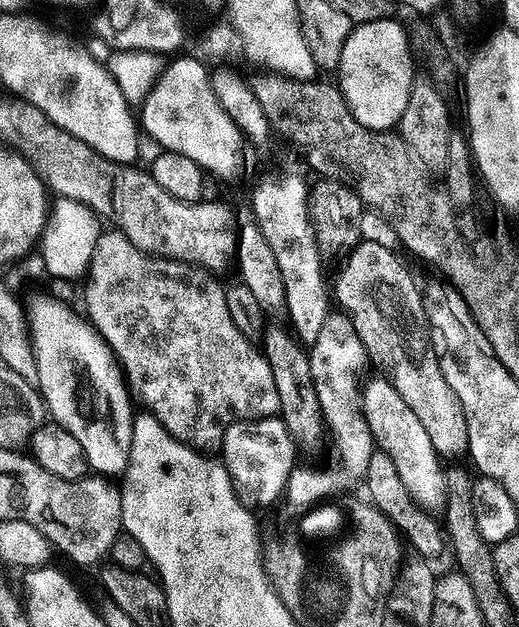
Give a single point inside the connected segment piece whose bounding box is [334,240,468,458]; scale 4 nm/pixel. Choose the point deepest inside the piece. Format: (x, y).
(379, 296)

